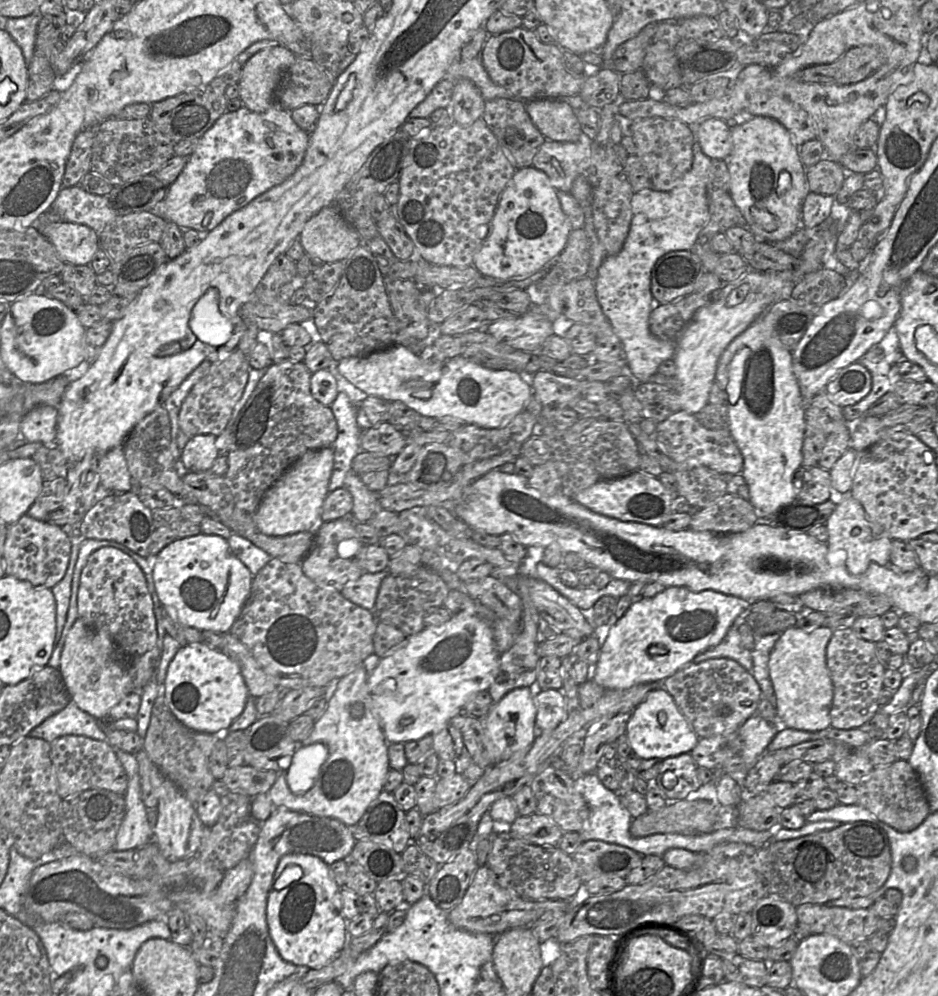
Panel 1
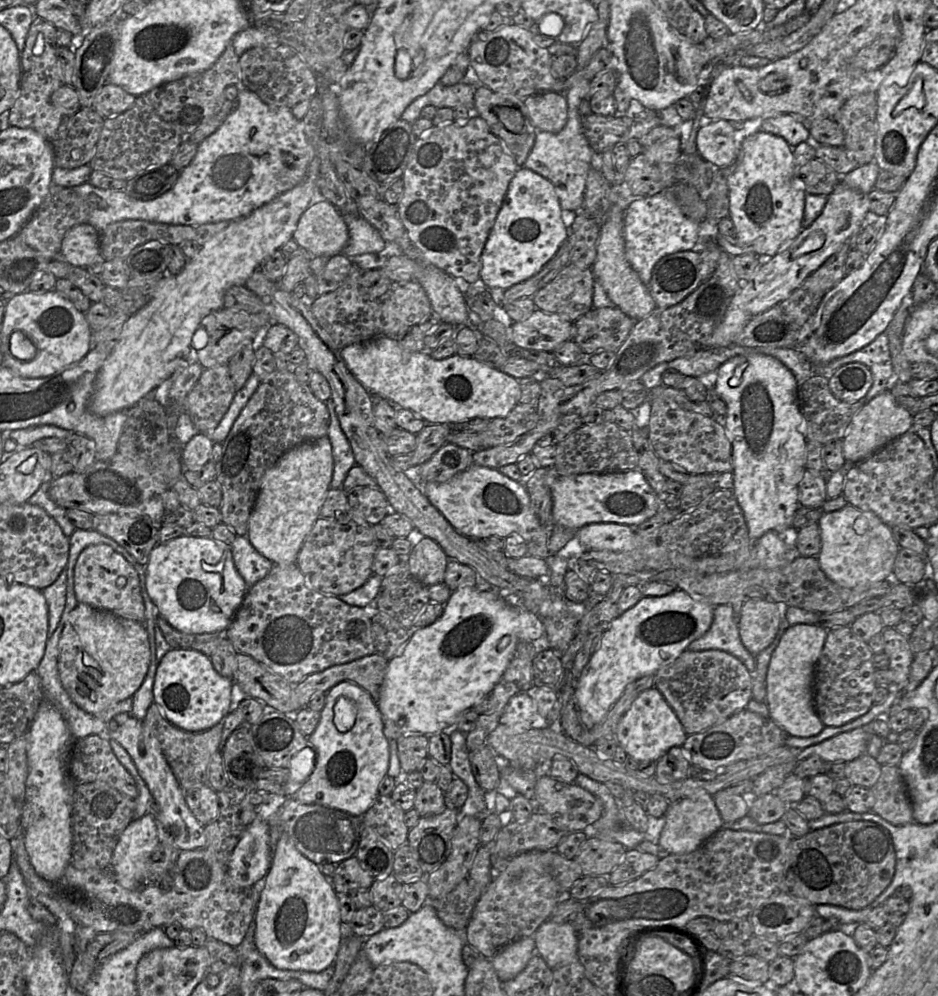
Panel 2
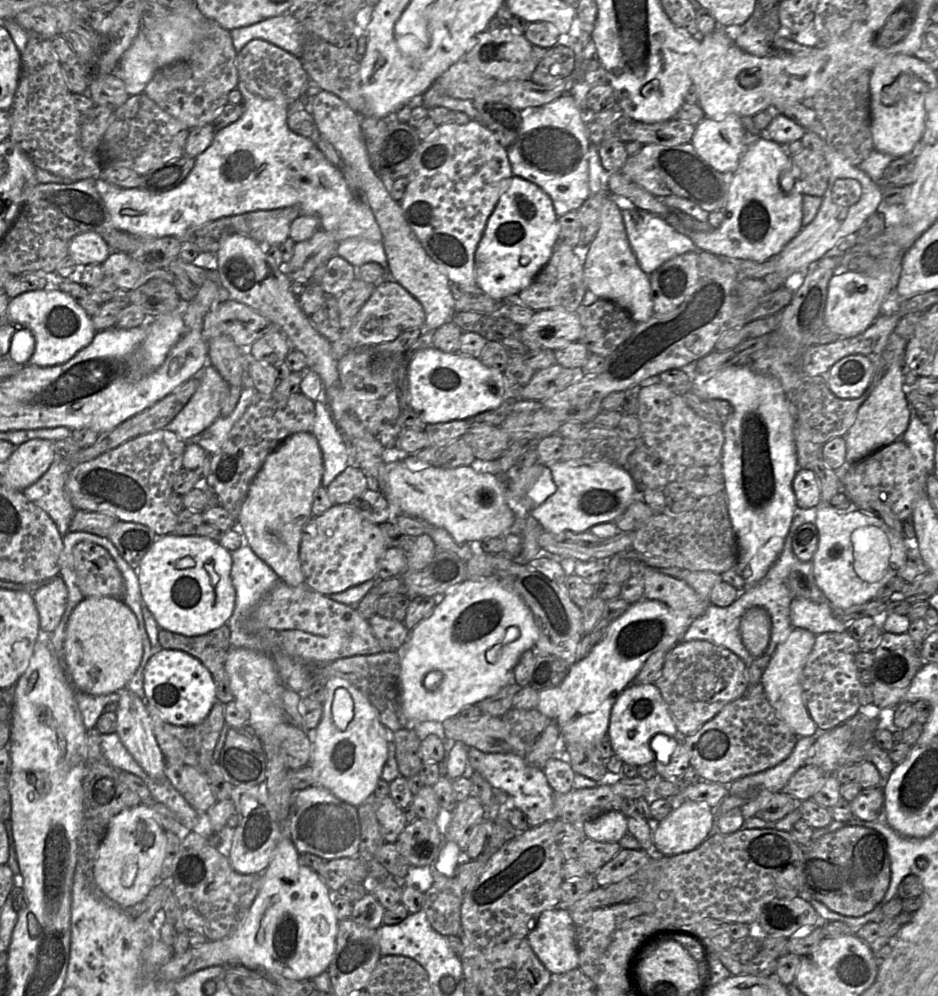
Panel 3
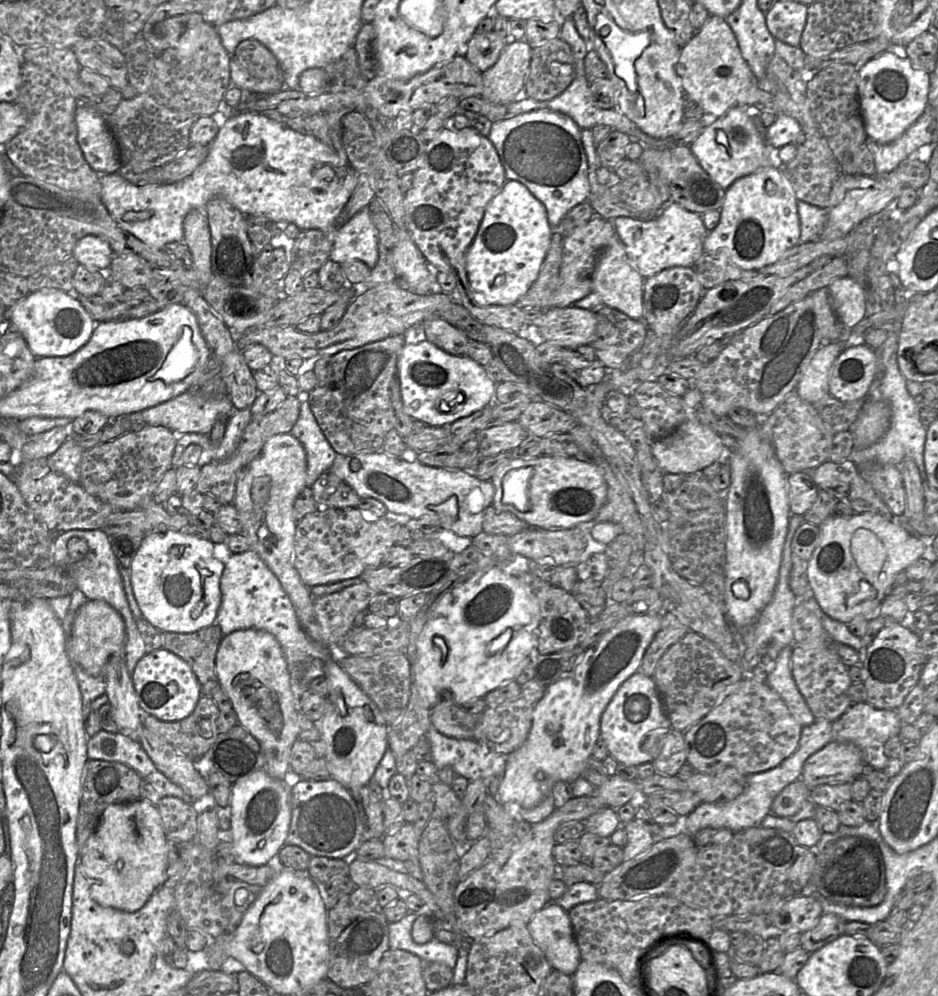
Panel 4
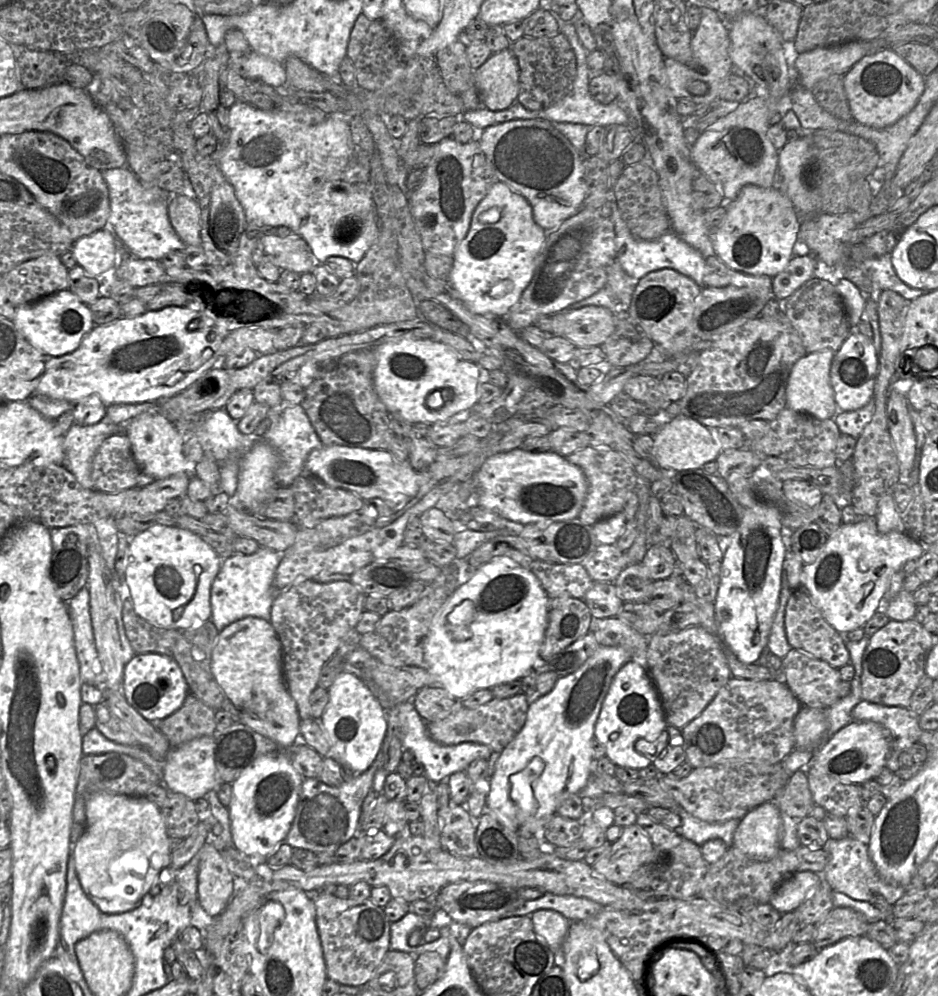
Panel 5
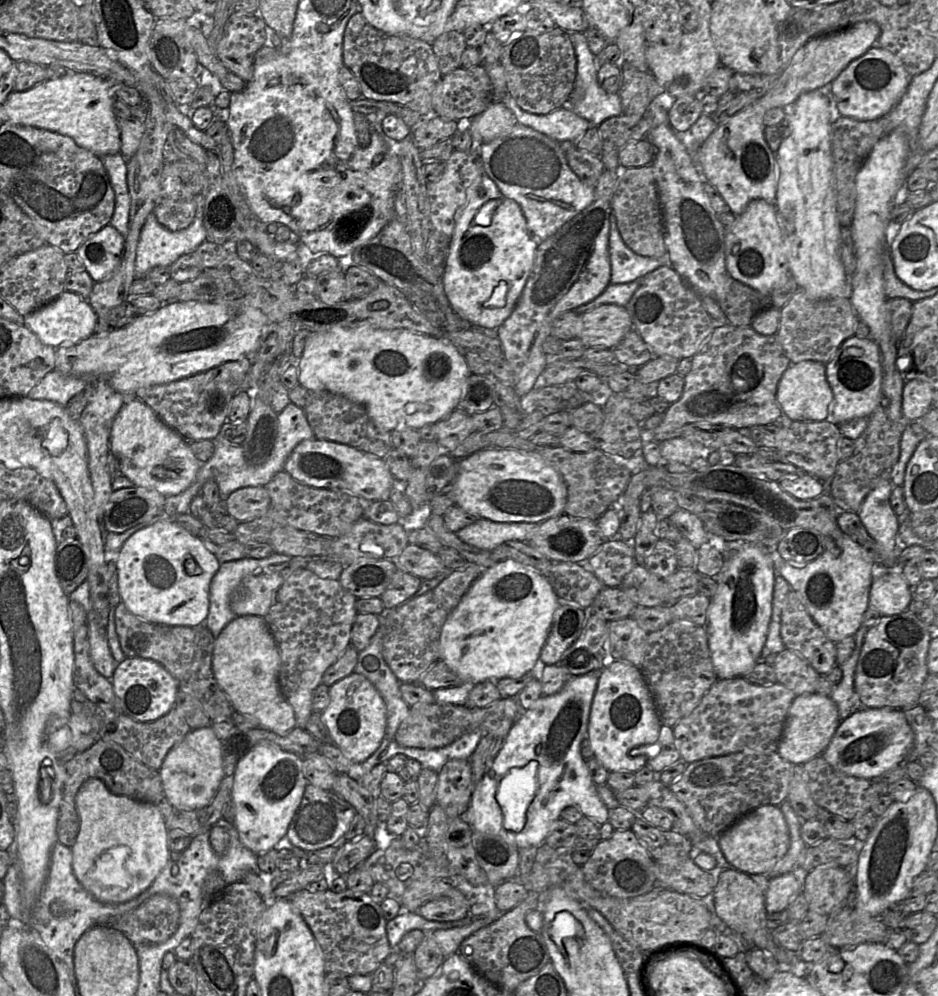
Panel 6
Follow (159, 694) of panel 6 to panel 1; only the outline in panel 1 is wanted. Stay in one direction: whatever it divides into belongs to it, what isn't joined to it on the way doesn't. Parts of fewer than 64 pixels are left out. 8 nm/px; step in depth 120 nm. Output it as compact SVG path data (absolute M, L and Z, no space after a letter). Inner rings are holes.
M204 642L180 647L168 666L162 694L170 711L183 725L212 735L222 735L243 712L249 698L239 666Z

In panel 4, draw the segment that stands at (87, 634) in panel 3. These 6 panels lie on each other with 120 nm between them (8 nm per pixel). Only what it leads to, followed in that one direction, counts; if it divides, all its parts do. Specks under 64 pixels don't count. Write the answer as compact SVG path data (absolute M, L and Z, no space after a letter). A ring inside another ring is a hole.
M87 600L78 610L73 623L73 663L78 663L90 675L102 675L110 657L123 653L125 639L122 616L105 601Z

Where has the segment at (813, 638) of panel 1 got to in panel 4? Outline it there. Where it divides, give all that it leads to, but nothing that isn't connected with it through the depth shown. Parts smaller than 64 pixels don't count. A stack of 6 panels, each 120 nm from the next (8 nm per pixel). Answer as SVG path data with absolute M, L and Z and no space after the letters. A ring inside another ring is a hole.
M788 645L781 650L775 664L769 667L767 684L780 695L792 715L804 727L811 725L815 717L792 676L791 656L795 645Z

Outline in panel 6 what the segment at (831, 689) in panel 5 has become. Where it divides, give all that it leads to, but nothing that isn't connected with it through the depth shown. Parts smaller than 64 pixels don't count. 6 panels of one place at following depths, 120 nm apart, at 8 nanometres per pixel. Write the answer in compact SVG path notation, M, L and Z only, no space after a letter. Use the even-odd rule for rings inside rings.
M785 648L778 653L773 667L777 681L796 696L816 693L817 681L821 675L795 651Z

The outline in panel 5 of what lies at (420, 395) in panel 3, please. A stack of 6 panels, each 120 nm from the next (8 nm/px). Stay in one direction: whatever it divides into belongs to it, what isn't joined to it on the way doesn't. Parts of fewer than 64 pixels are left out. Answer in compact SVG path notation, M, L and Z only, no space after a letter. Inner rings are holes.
M402 339L386 342L374 349L376 365L373 371L374 389L389 414L397 414L411 424L416 422L434 424L448 422L454 415L464 415L477 402L477 388L483 378L483 371L477 363L464 360L450 346L431 339ZM441 392L443 403L438 408L429 407L429 399L437 398Z

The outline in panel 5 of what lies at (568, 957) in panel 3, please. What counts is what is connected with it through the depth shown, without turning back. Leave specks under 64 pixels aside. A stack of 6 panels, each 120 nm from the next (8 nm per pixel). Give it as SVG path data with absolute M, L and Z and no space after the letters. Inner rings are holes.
M539 909L531 915L535 933L543 938L554 953L555 965L563 968L562 944L568 933L570 921L559 912L551 909Z

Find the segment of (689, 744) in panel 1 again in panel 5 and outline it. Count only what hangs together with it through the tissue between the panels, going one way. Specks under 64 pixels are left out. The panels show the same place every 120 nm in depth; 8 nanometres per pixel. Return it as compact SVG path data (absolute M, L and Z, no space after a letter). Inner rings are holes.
M628 661L614 676L594 728L594 738L606 749L605 757L618 767L637 770L648 767L651 764L650 758L637 752L635 743L641 738L653 741L668 725L645 663Z

